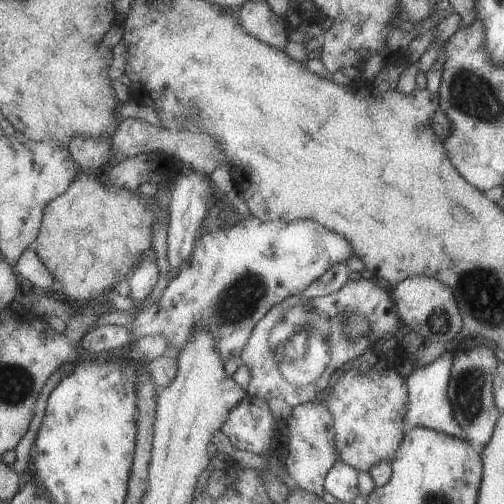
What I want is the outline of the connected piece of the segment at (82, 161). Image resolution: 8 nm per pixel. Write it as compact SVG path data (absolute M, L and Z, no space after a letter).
M73 136L67 141L71 158L78 166L79 171L97 172L111 156L111 138L95 140L89 136Z

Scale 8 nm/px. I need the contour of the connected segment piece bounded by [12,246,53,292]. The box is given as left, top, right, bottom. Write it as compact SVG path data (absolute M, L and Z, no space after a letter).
M32 246L23 250L12 271L17 276L29 280L34 290L50 291L53 286L53 277L38 259L38 254Z

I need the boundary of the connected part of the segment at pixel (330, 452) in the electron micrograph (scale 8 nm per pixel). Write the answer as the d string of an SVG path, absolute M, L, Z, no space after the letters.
M325 396L320 402L307 401L295 405L290 415L279 423L275 432L274 452L301 490L320 497L326 492L323 488L325 474L338 460L334 436L333 420L327 410Z

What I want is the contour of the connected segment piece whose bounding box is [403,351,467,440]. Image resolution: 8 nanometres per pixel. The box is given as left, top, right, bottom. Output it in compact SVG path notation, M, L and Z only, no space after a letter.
M451 351L444 352L437 360L424 367L413 369L405 378L403 377L405 388L407 388L407 402L405 402L407 406L405 406L405 414L403 414L403 432L411 430L411 428L421 427L447 434L451 438L466 440L467 436L455 420L451 401L447 396L451 360L453 360L453 353Z

